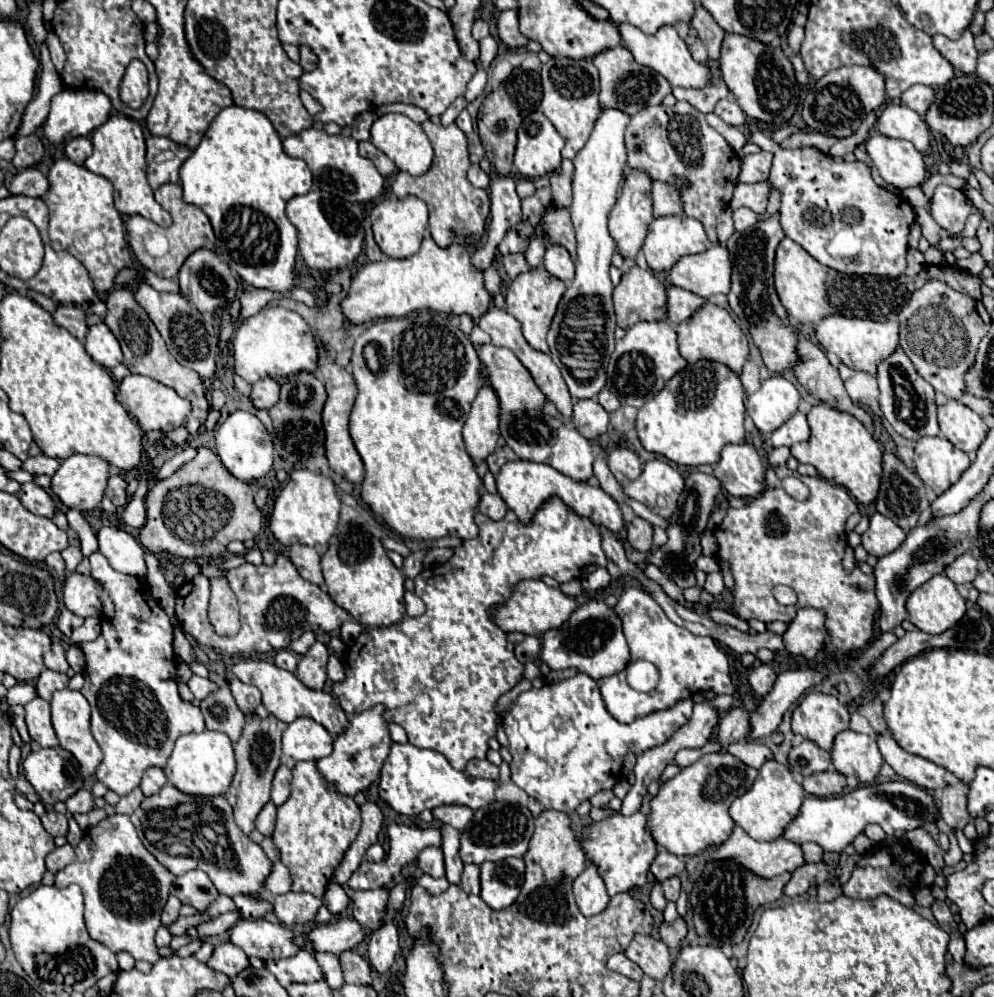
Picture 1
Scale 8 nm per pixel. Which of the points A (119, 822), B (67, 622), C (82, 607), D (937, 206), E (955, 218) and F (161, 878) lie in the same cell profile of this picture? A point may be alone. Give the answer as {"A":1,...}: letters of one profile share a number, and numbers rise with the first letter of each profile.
{"A":1,"B":2,"C":3,"D":4,"E":4,"F":1}

